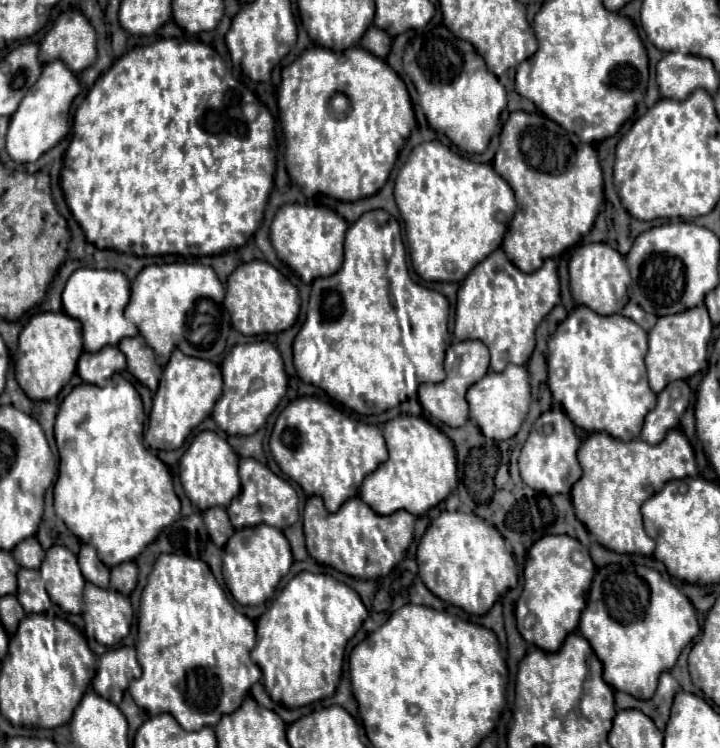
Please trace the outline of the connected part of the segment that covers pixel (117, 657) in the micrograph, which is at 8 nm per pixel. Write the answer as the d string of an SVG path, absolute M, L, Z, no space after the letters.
M119 647L99 657L99 669L93 679L93 691L103 699L119 705L131 679L141 675L133 647Z

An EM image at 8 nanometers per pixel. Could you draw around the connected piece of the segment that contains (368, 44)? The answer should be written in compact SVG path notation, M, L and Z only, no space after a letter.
M369 27L367 35L363 35L363 39L361 39L361 47L365 51L373 53L375 57L385 59L391 49L391 37L385 31L379 31L377 27Z

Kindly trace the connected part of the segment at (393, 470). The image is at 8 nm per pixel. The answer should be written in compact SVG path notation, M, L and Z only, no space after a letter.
M401 415L383 427L389 459L377 467L361 485L361 499L377 513L391 515L399 509L425 515L458 486L455 447L447 435L421 417Z

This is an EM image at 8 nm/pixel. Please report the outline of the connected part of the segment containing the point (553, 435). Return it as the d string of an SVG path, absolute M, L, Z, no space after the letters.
M551 409L547 413L543 413L523 449L521 449L521 455L519 455L519 471L521 471L521 479L537 489L537 491L543 491L547 495L557 495L557 493L569 493L571 487L581 479L583 471L581 471L581 465L577 461L577 449L579 449L581 441L579 437L575 435L575 425L571 425L571 419L565 415L563 409Z

